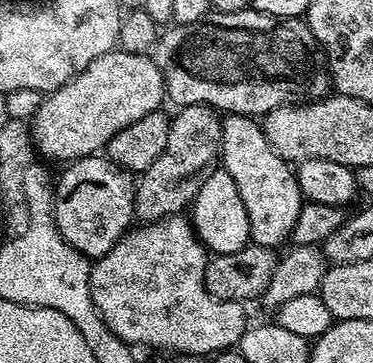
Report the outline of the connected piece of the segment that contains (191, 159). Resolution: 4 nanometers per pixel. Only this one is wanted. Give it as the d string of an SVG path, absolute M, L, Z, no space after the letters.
M182 107L171 116L166 137L166 149L162 157L150 165L136 179L137 220L153 223L155 219L165 219L167 215L181 214L195 199L205 172L217 162L220 154L221 116L213 108Z

